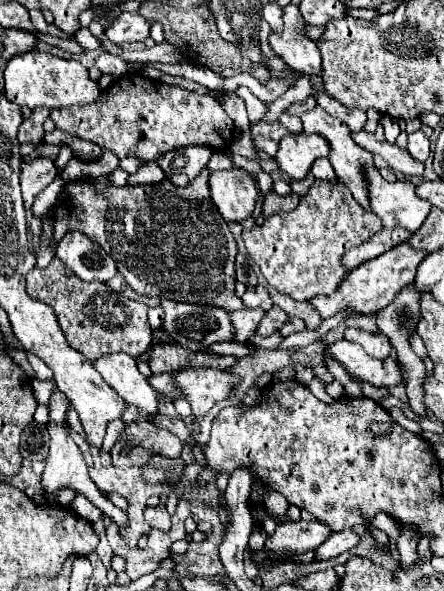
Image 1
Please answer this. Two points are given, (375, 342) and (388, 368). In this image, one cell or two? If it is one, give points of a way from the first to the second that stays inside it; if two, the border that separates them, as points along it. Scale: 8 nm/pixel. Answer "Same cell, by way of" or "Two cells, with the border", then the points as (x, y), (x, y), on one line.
Two cells, with the border (345, 338), (351, 343), (360, 345), (365, 350), (365, 353), (371, 357), (383, 360), (391, 354)

